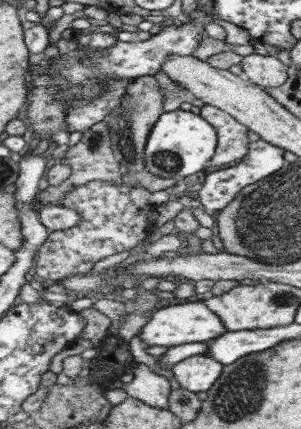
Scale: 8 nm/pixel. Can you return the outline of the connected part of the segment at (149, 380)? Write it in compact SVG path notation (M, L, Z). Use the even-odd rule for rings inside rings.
M142 363L132 370L134 377L130 384L122 385L128 396L133 396L150 406L169 409L169 398L172 384L168 378L151 372Z

